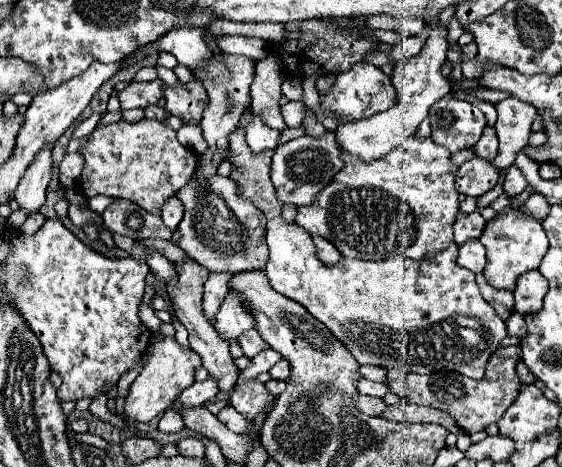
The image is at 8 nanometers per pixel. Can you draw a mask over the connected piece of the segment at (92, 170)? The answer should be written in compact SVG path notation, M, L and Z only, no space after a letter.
M148 118L136 124L120 120L116 124L98 126L80 152L84 156L80 188L86 198L98 194L128 198L152 214L160 212L162 202L174 196L196 168L196 154L176 140L176 132Z

